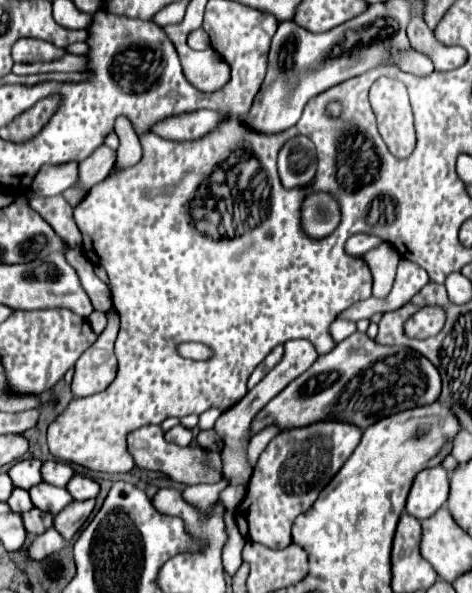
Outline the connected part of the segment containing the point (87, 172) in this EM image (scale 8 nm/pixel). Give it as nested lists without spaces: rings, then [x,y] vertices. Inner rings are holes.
[[[109,146],[97,148],[97,152],[93,152],[89,158],[85,158],[79,164],[79,184],[75,188],[65,190],[63,198],[71,206],[77,206],[91,186],[95,186],[95,184],[99,184],[101,180],[107,178],[115,160],[117,160],[117,150],[113,150]]]

